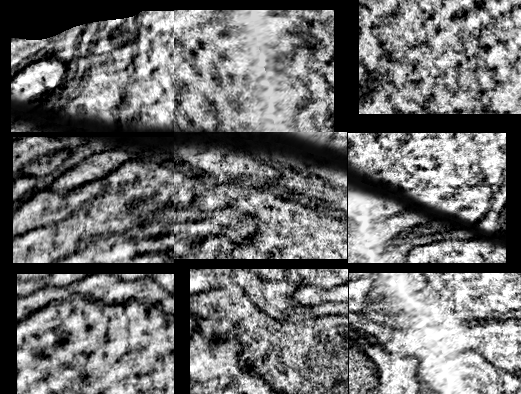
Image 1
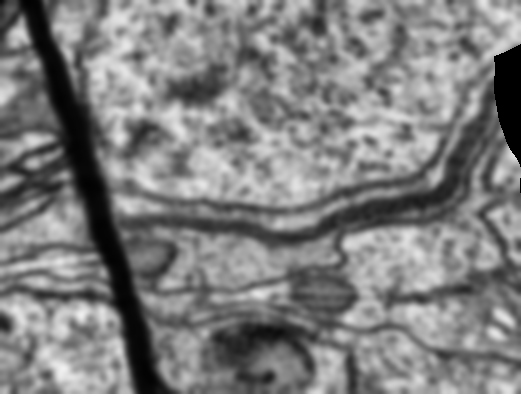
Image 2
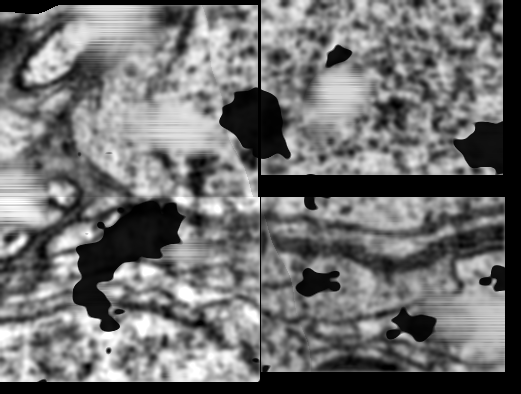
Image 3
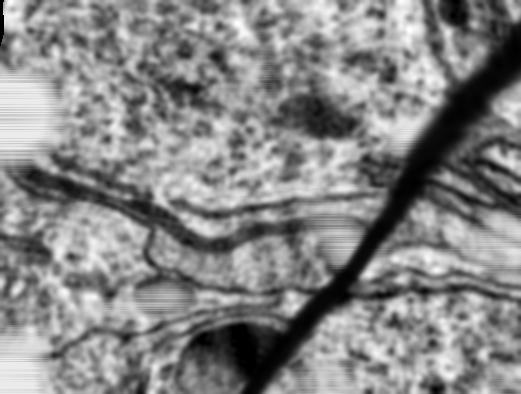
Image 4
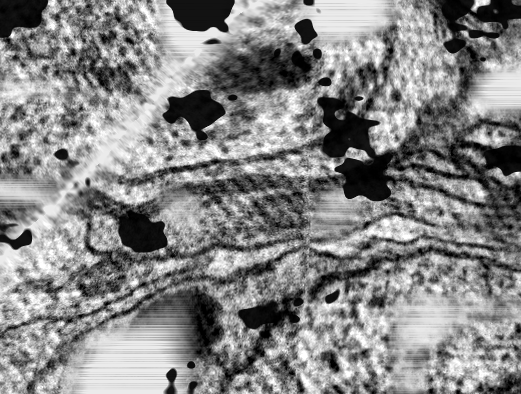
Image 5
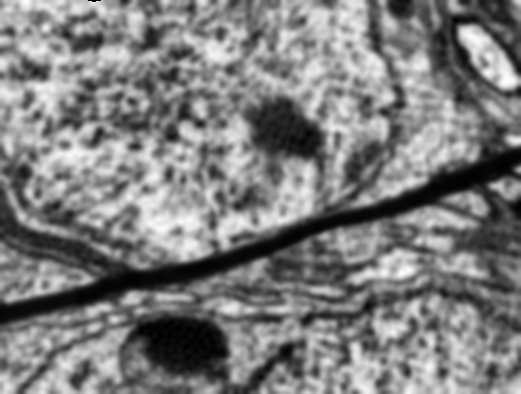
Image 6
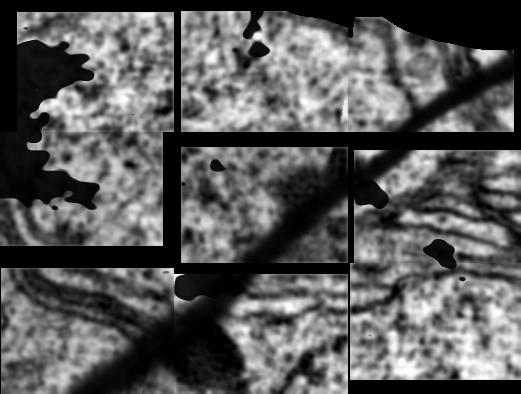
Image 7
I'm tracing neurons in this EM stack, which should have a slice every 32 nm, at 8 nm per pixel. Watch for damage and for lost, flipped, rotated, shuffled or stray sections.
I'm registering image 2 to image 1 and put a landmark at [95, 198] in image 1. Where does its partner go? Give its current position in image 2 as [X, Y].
[32, 214]

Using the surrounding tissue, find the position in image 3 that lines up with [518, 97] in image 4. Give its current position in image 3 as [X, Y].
[13, 125]

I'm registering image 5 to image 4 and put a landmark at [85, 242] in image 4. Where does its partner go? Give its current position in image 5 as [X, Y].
[33, 256]

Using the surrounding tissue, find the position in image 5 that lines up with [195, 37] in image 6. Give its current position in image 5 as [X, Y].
[127, 1]

